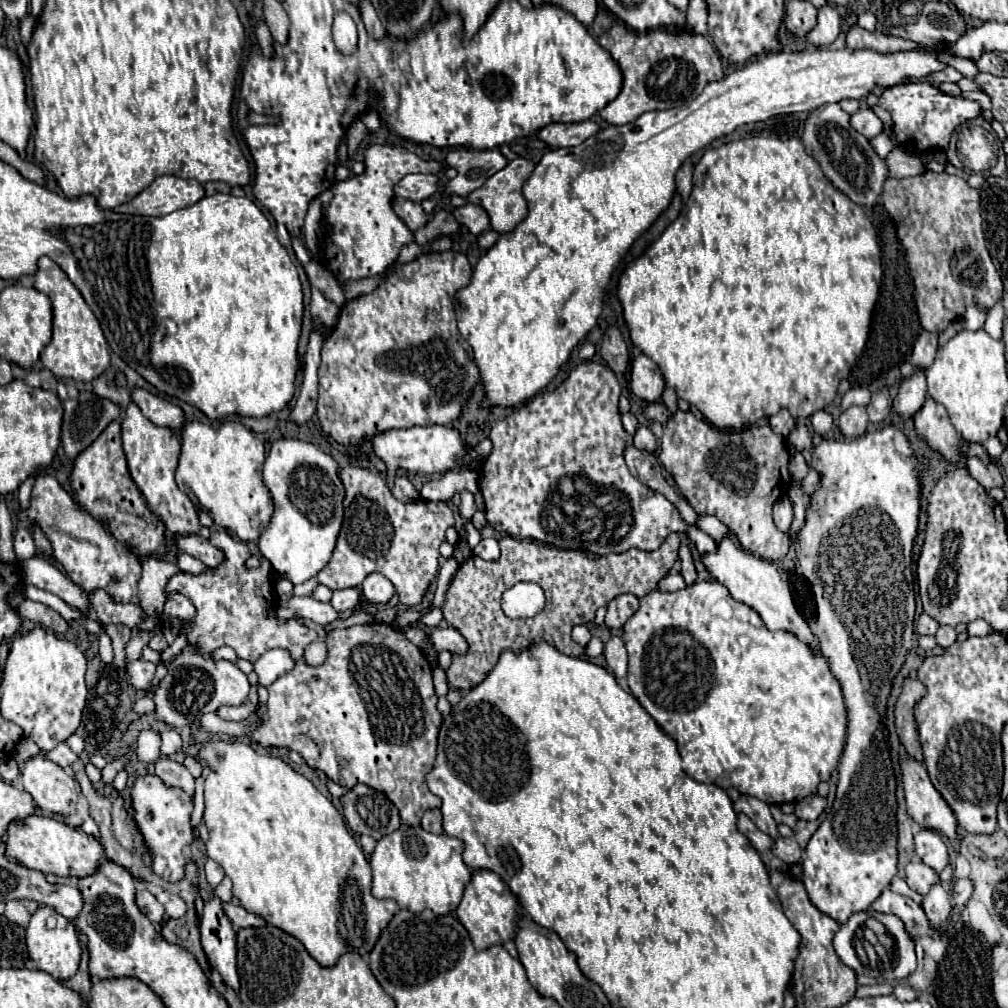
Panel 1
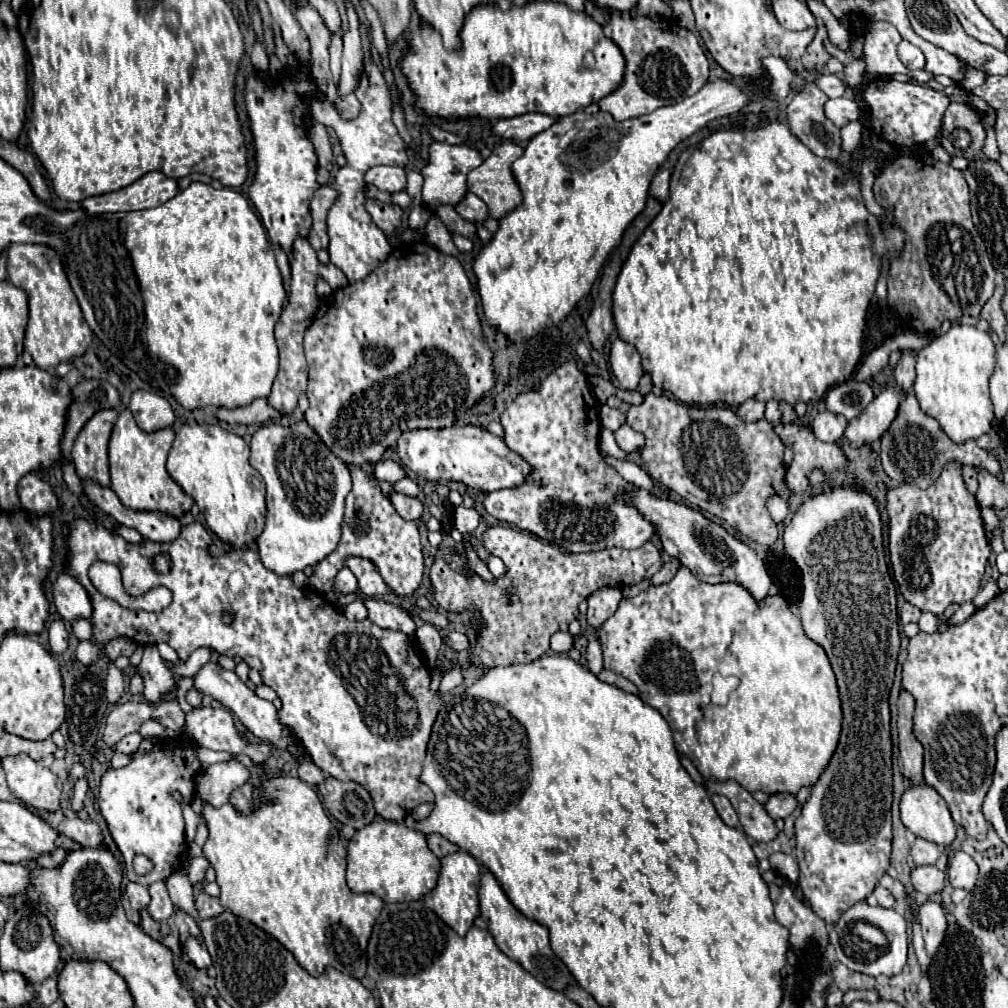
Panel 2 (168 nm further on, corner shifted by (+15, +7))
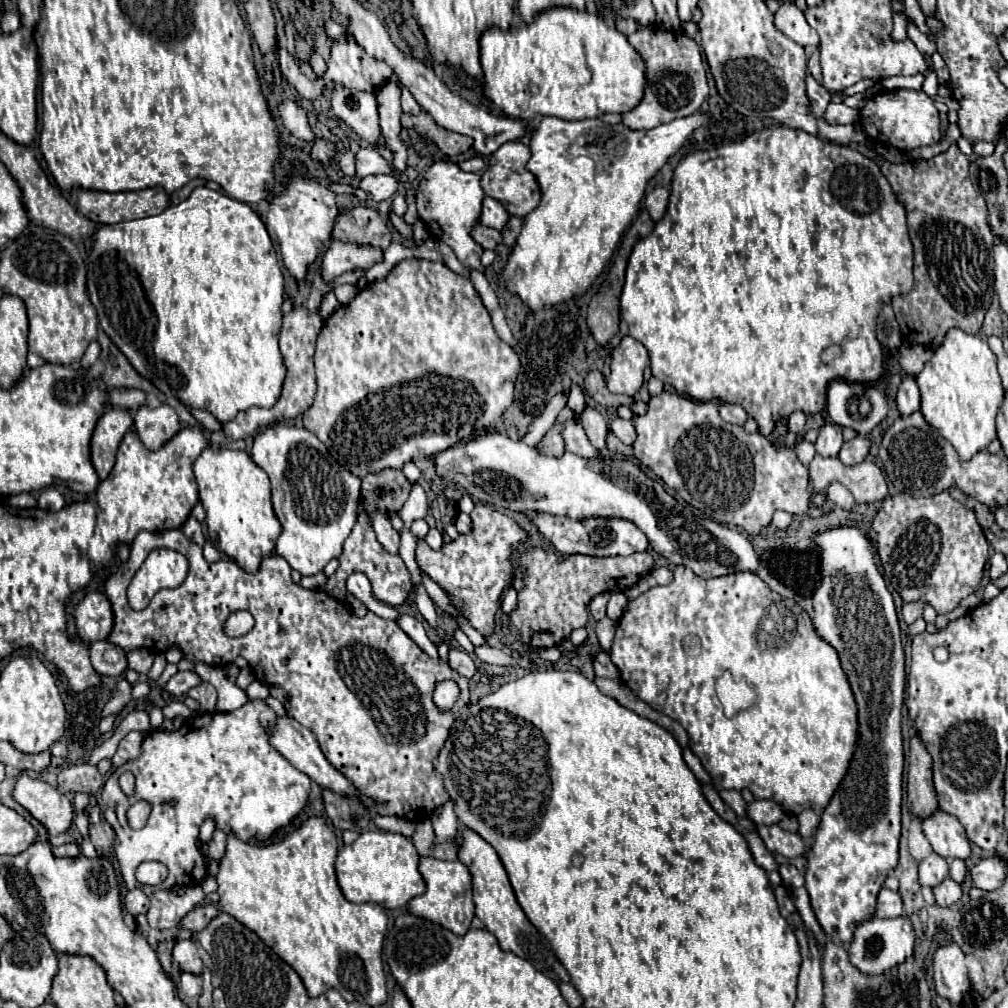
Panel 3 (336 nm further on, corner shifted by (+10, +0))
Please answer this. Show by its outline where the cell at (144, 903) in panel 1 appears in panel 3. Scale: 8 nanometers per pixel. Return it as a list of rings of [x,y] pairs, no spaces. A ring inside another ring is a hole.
[[[135,888],[135,890],[129,890],[129,894],[125,896],[125,910],[133,916],[137,914],[147,914],[149,910],[149,898],[145,896],[143,890]]]

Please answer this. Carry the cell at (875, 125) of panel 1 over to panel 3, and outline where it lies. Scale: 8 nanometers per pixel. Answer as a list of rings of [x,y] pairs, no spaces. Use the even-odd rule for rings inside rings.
[[[833,100],[825,110],[825,120],[827,124],[853,124],[857,120],[857,110]]]

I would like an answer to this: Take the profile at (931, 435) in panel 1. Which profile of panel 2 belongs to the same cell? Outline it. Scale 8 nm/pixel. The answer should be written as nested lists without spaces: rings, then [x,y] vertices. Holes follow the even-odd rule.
[[[908,391],[904,401],[900,403],[898,415],[884,437],[882,437],[882,467],[892,479],[896,479],[900,483],[930,487],[938,479],[944,463],[948,463],[952,459],[960,461],[962,465],[988,469],[992,475],[996,475],[1000,471],[998,459],[994,455],[990,455],[988,451],[980,449],[976,445],[976,441],[970,439],[962,445],[956,445],[954,441],[950,441],[948,435],[940,429],[938,421],[920,409],[920,403],[912,391]]]

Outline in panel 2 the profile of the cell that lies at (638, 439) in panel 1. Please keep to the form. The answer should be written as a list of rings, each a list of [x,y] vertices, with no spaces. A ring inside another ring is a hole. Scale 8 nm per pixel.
[[[622,425],[614,435],[616,435],[616,443],[626,453],[636,453],[644,447],[644,435],[640,431],[634,431],[630,425]]]

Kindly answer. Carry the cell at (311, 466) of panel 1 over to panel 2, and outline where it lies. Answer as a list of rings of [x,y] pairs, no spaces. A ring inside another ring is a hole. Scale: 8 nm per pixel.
[[[300,421],[294,427],[262,425],[250,443],[250,465],[266,483],[266,527],[256,539],[262,563],[278,575],[292,575],[316,565],[336,549],[344,499],[352,489],[348,467]]]

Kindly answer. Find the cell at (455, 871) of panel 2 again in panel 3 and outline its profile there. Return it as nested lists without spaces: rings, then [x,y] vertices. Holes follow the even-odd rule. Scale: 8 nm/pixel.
[[[419,856],[419,872],[425,880],[427,890],[425,890],[425,894],[409,900],[409,912],[419,918],[441,924],[443,928],[451,930],[457,936],[465,936],[465,932],[469,930],[471,920],[475,916],[475,906],[473,906],[473,898],[471,898],[471,874],[467,870],[467,866],[461,864],[459,860],[443,862],[443,860],[435,860],[429,856]]]

